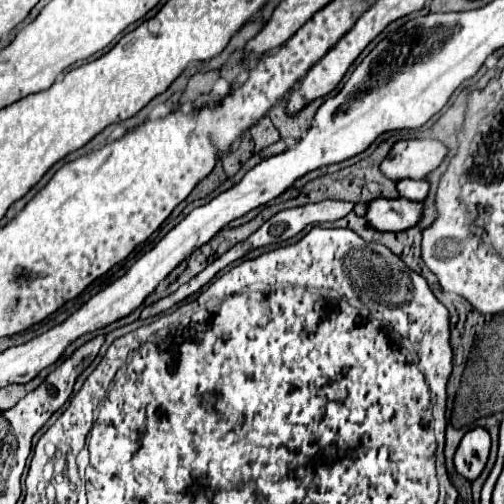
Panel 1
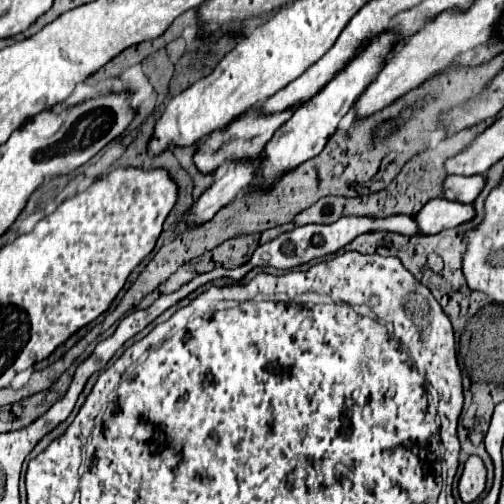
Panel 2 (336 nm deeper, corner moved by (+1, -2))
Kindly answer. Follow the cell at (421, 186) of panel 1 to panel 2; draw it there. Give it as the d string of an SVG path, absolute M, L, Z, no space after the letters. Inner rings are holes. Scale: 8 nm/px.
M448 175L444 181L444 197L450 201L474 203L476 197L482 193L484 185L486 185L486 175L470 175L470 177Z

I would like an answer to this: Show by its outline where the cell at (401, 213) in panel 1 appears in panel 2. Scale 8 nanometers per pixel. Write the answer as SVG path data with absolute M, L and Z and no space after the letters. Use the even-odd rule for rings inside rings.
M432 199L422 207L422 211L416 215L414 221L418 223L420 233L436 235L444 229L452 229L472 221L474 215L476 211L472 205L464 205L448 199Z

